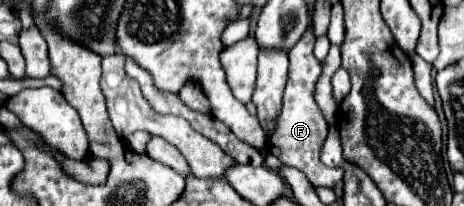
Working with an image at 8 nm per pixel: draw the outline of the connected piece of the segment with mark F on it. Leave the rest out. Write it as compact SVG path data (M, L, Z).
M307 31L303 33L303 39L299 39L299 43L289 53L289 81L287 81L285 95L283 95L283 111L279 115L275 133L269 137L269 151L277 155L285 165L305 171L307 179L315 187L333 189L343 183L343 169L327 167L319 159L321 147L327 137L327 123L323 119L321 109L317 107L313 99L315 81L321 73L321 63L313 57L313 45L315 45L315 35L313 31Z

